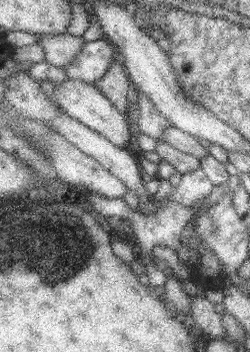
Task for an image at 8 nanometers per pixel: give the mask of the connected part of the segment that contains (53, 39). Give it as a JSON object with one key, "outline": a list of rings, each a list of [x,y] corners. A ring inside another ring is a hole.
{"outline":[[[65,32],[64,34],[46,34],[39,37],[38,43],[45,52],[45,60],[58,68],[65,68],[85,45],[80,36],[74,36]]]}

